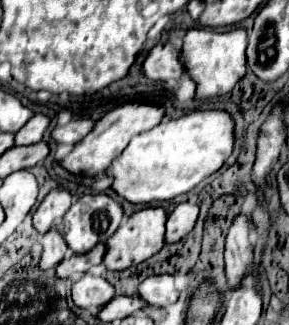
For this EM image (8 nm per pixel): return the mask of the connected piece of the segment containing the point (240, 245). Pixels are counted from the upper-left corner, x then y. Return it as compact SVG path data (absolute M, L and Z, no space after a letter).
M239 213L229 227L227 241L225 241L225 273L231 285L231 291L241 283L241 277L249 273L253 265L253 231L249 225L247 215Z

